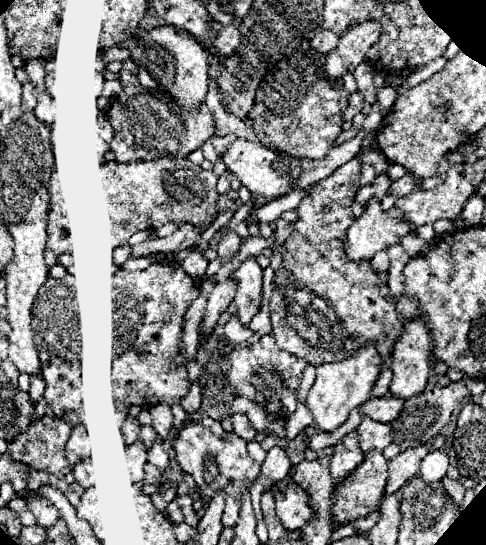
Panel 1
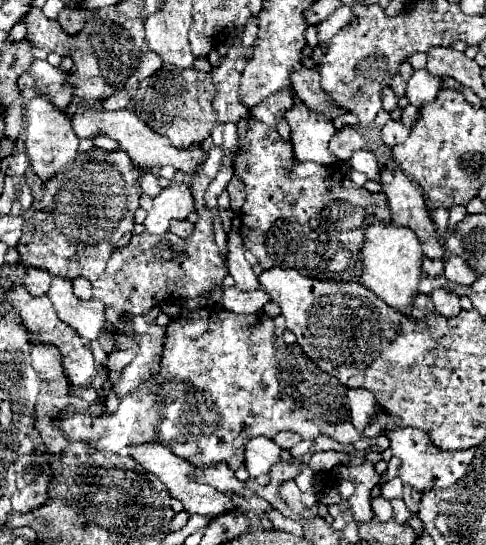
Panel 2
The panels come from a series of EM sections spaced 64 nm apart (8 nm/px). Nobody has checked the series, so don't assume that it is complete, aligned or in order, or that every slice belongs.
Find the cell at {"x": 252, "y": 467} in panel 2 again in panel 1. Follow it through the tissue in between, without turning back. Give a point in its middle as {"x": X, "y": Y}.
{"x": 131, "y": 429}

